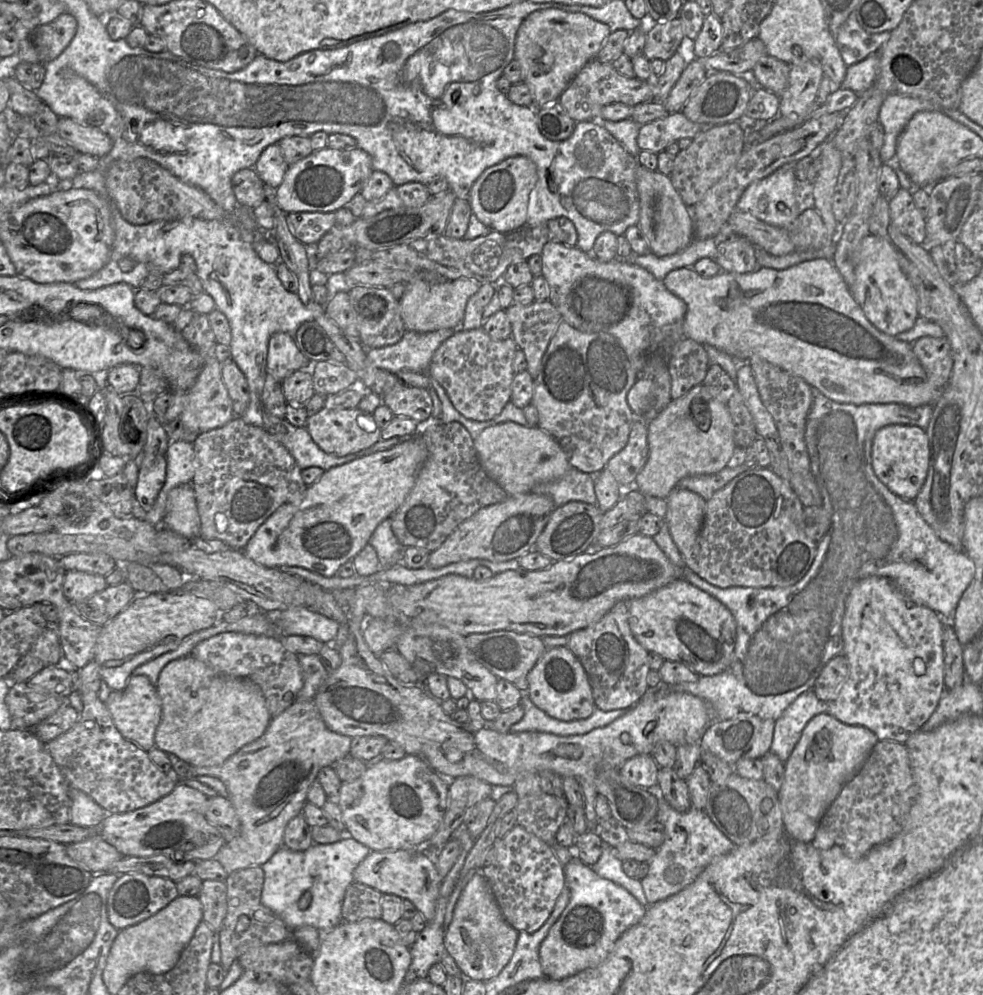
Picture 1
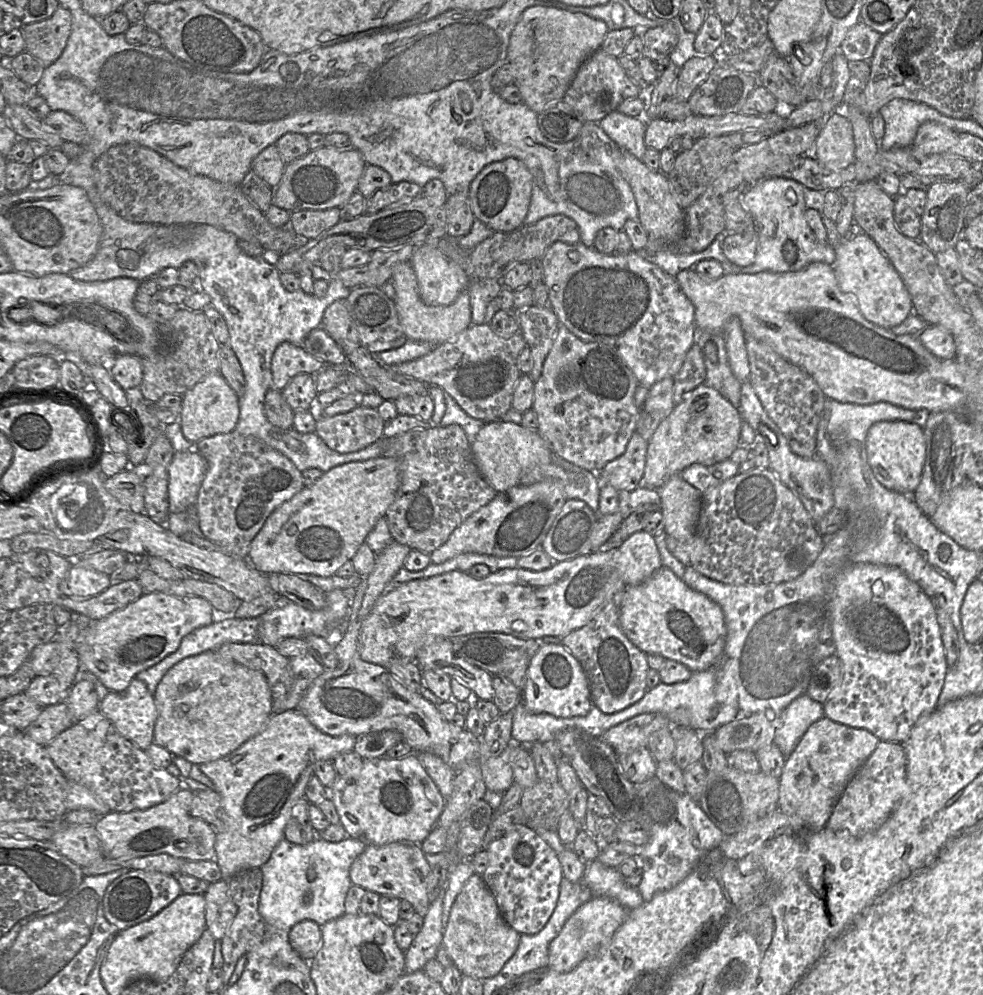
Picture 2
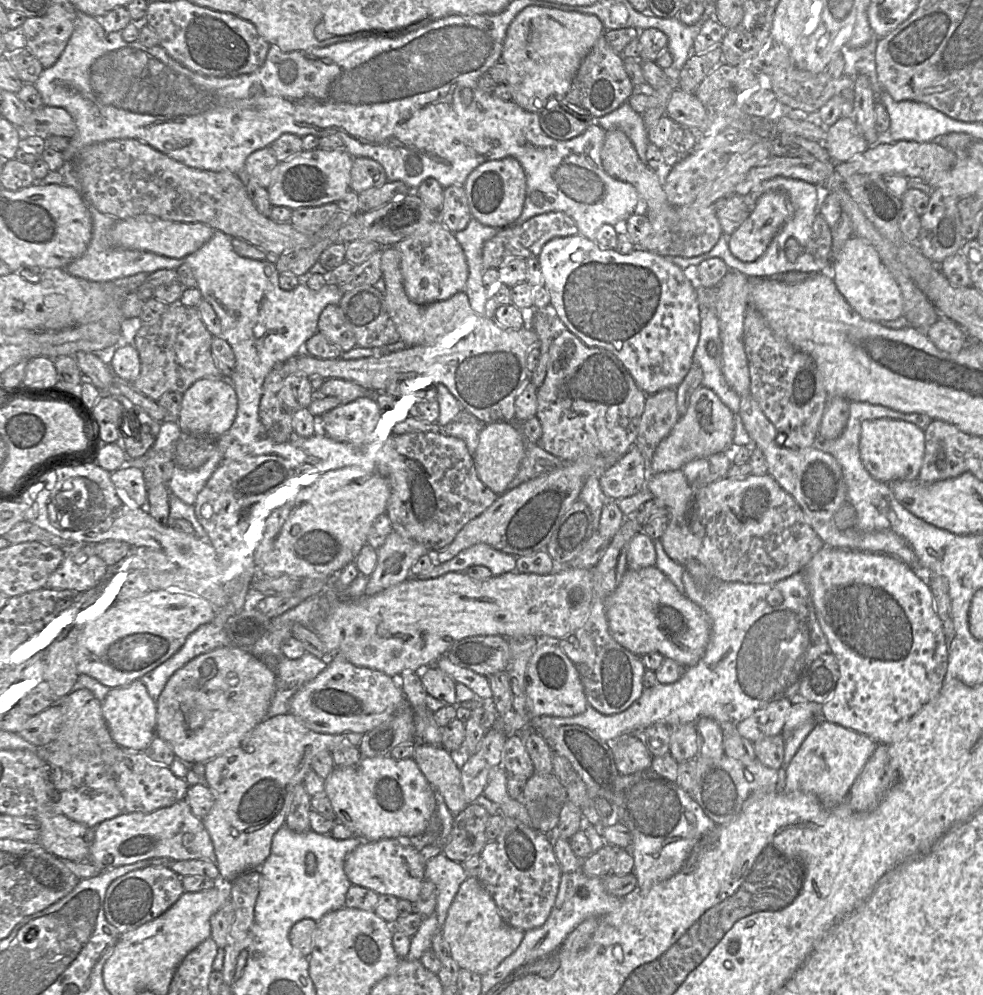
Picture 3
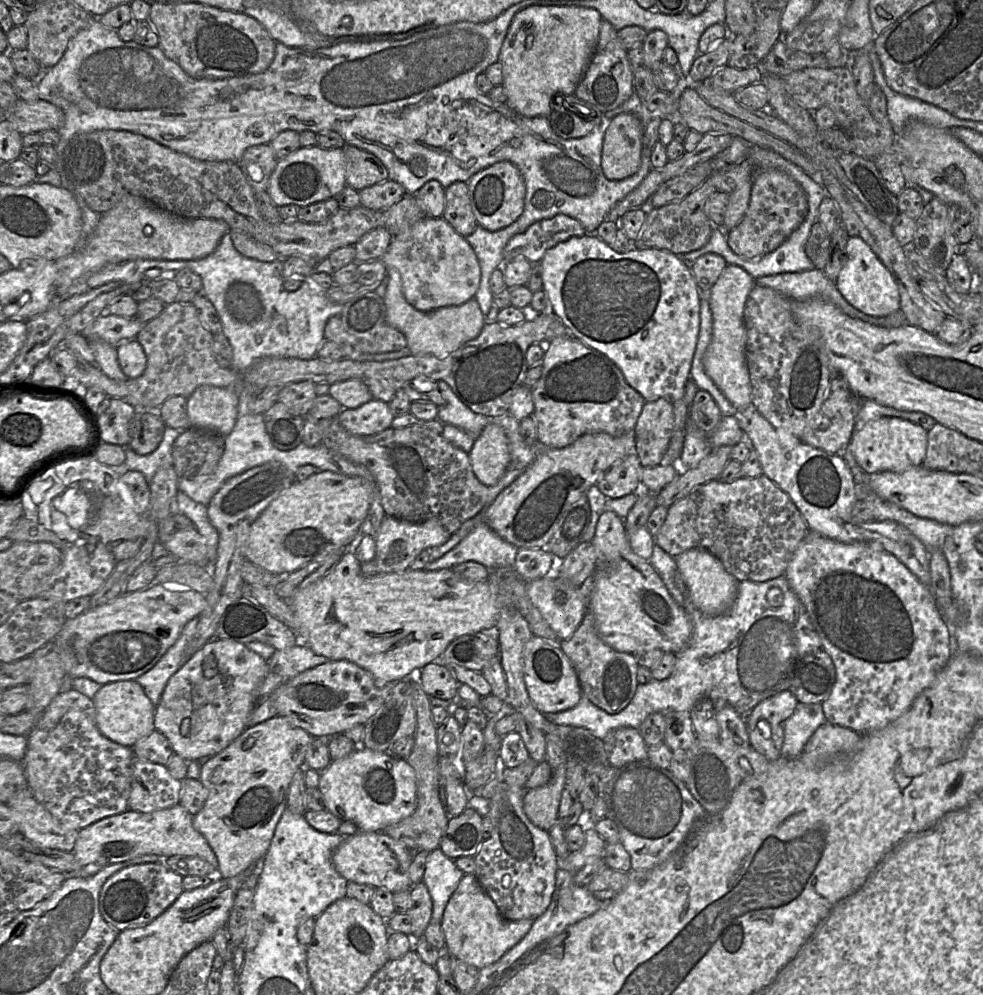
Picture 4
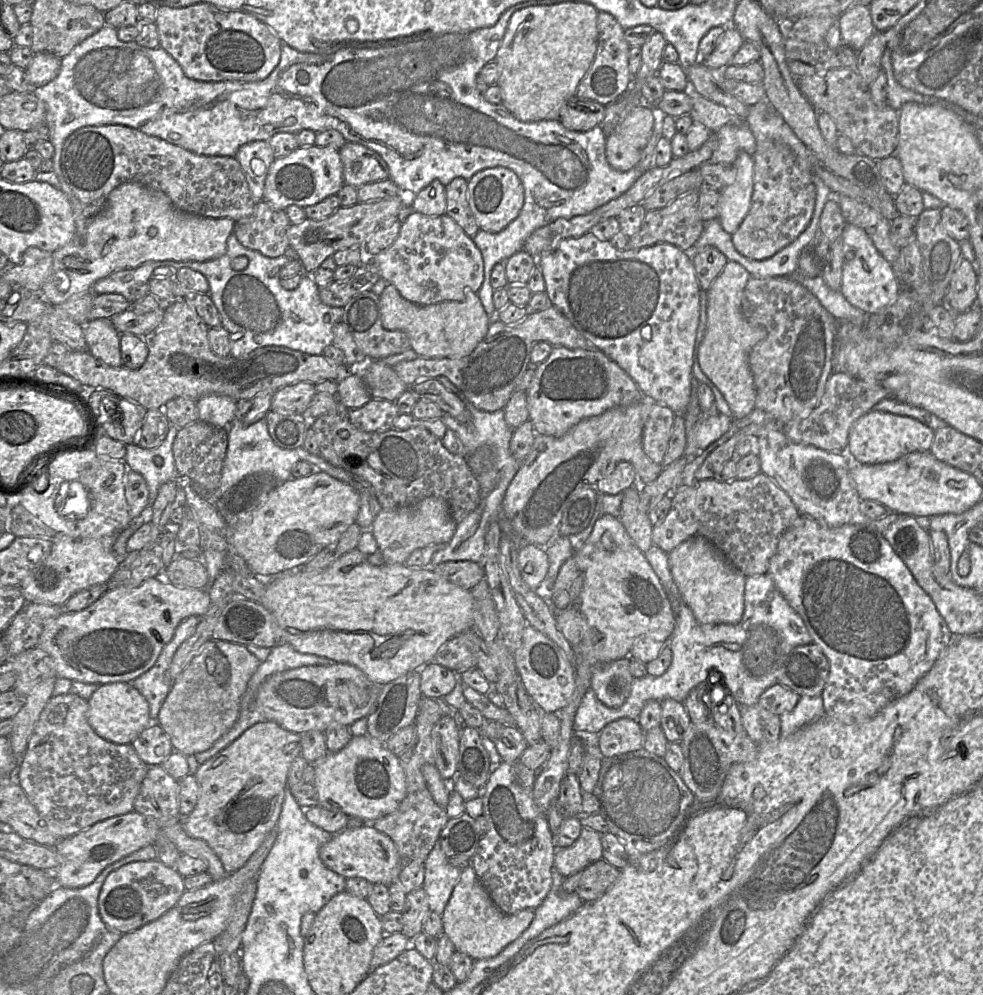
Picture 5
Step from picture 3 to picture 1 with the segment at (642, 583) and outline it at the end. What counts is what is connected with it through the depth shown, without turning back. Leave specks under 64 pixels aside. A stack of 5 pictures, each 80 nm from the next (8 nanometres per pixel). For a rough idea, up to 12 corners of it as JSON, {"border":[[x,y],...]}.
{"border":[[684,578],[628,602],[637,642],[712,676],[736,622]]}

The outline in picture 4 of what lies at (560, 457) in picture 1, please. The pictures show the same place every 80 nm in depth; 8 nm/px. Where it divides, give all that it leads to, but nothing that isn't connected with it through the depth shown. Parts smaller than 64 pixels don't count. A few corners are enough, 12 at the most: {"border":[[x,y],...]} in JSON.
{"border":[[497,424],[475,439],[469,459],[482,484],[496,485],[510,462]]}

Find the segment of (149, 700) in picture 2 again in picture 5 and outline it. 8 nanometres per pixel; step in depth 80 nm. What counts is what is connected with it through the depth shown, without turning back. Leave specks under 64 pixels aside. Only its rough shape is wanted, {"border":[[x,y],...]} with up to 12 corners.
{"border":[[130,682],[99,685],[88,721],[102,738],[130,744],[151,723]]}

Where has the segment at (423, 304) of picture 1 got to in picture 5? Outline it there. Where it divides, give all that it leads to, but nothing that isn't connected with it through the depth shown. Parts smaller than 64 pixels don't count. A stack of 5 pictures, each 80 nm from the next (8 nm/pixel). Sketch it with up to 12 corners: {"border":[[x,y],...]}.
{"border":[[389,283],[383,327],[423,358],[470,355],[491,323],[478,293],[418,305]]}

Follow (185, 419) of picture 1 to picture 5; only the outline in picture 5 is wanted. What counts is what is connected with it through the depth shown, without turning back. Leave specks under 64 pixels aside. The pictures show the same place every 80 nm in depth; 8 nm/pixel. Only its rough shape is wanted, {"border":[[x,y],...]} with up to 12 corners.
{"border":[[208,395],[196,401],[199,421],[228,428],[238,402]]}

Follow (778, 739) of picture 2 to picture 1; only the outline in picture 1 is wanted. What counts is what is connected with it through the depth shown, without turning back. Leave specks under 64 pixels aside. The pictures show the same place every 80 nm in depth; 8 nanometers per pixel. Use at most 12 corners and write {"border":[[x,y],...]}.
{"border":[[813,689],[776,720],[770,752],[785,764],[807,723],[827,711]]}

